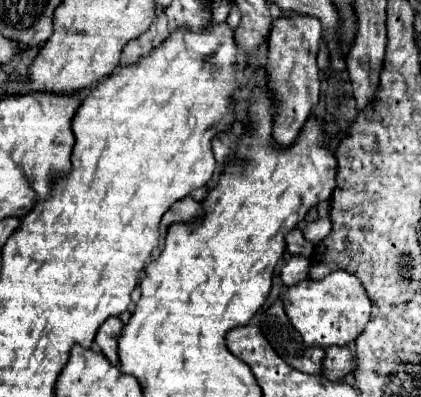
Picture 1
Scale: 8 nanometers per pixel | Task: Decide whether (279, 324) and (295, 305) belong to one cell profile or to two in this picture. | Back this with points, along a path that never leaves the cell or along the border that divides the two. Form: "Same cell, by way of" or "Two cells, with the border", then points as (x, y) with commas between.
Two cells, with the border (281, 297), (284, 303), (284, 310), (292, 326), (297, 330), (301, 339), (303, 339), (304, 344), (307, 347), (325, 349)

